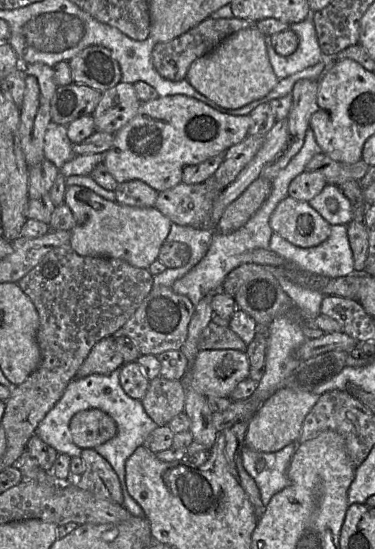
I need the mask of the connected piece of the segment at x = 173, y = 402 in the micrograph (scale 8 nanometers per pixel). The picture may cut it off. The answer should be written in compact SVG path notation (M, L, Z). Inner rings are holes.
M158 376L150 381L141 403L158 427L168 425L172 418L184 412L185 385Z

